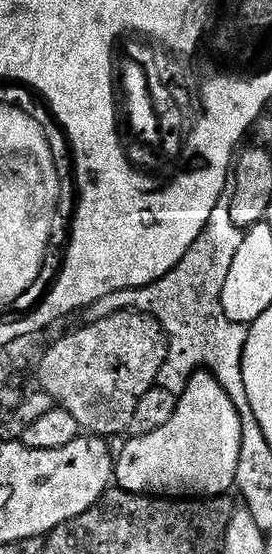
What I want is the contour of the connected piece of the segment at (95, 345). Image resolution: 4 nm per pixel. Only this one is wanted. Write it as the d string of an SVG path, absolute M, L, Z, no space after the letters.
M124 311L113 313L110 317L96 321L94 324L85 324L80 326L79 331L74 331L71 335L66 335L63 339L58 339L46 352L42 355L42 360L38 363L38 383L37 386L41 390L47 391L54 399L55 404L64 408L68 413L72 413L72 417L76 417L79 428L83 432L89 433L94 437L111 437L110 435L125 436L129 432L132 425L132 413L136 413L136 405L140 405L140 397L144 397L144 393L148 393L157 384L158 374L166 360L166 344L168 342L164 329L158 322L154 320L154 316L141 311Z

